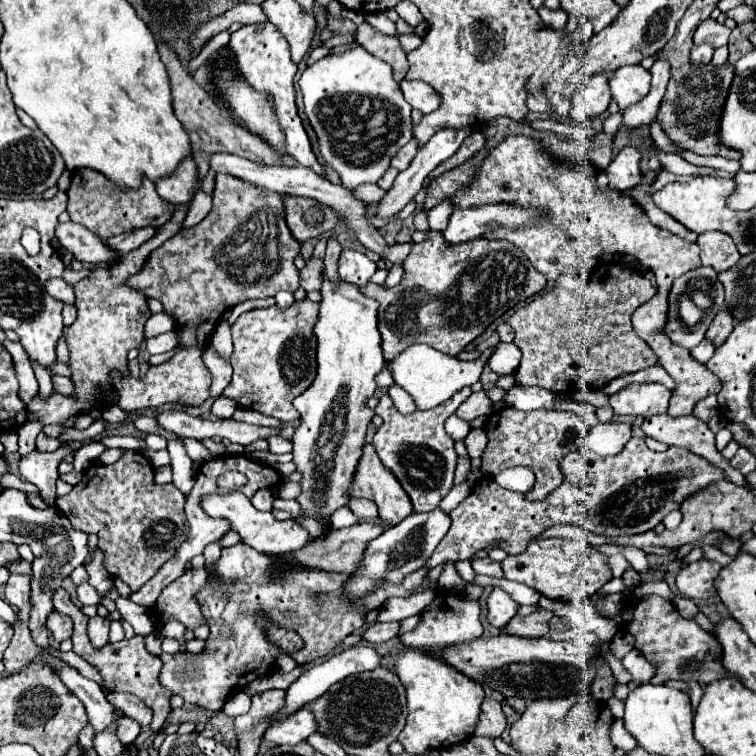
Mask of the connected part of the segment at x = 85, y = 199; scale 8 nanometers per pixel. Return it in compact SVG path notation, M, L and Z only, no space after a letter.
M80 168L72 172L72 186L66 194L68 194L68 214L72 222L86 226L90 232L100 236L102 240L108 240L112 236L132 232L138 228L146 228L146 226L160 228L174 214L174 208L170 204L164 204L164 200L160 200L150 180L144 180L142 188L138 190L122 192L104 174L96 170L88 170L88 168Z

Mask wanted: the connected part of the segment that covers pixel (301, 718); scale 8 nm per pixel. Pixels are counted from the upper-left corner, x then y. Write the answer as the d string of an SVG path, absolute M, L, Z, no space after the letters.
M302 708L300 712L288 716L280 724L270 726L264 734L264 740L274 744L298 744L314 732L316 732L314 714L308 708Z

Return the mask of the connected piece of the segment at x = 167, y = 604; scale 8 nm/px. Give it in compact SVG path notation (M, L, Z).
M190 568L172 584L168 584L156 602L156 614L160 622L178 620L186 626L186 630L192 630L196 624L206 624L194 598L198 588L204 588L206 578L208 572L204 568Z

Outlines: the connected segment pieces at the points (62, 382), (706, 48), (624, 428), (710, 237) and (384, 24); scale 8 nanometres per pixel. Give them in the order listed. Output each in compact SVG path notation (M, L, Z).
M52 376L52 382L54 382L54 390L64 394L64 396L74 396L74 386L72 386L72 380L70 378L64 378L64 376Z
M700 44L692 50L692 62L694 64L708 64L712 60L712 54L714 54L714 46Z
M626 422L598 424L588 432L586 446L602 456L620 454L626 442L632 438L632 426Z
M704 232L698 236L700 258L704 266L712 266L716 272L724 272L732 268L740 260L740 252L736 244L732 244L730 236L722 232Z
M376 12L376 14L368 14L366 16L366 22L376 28L378 32L381 32L384 35L395 36L397 34L396 24L390 22L382 12Z

